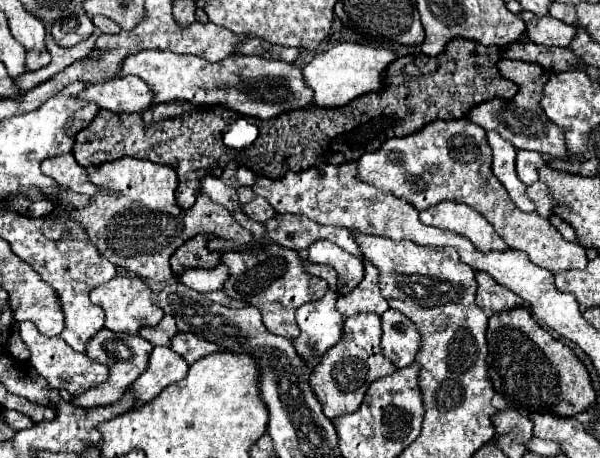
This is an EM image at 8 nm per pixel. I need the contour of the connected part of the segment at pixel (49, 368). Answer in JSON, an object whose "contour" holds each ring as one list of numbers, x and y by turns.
{"contour":[[19,322,19,334,21,334,25,346,31,352,29,362,33,364,33,368,37,370,37,374,43,376,53,388,57,388,57,390,65,388,71,394,81,394,87,388,97,386,97,384,101,384,101,382,107,380,107,366,103,366,103,364,87,358,83,352,75,352,61,336,47,338,31,322]]}

